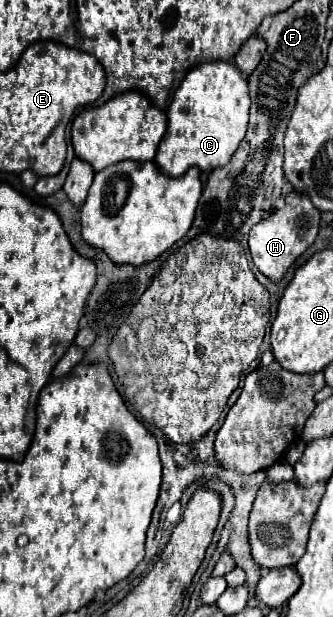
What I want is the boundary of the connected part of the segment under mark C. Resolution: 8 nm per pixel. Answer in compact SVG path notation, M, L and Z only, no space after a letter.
M207 61L191 69L167 109L167 135L159 143L155 163L163 173L177 177L189 167L209 171L229 163L247 131L249 121L247 79L231 61Z

